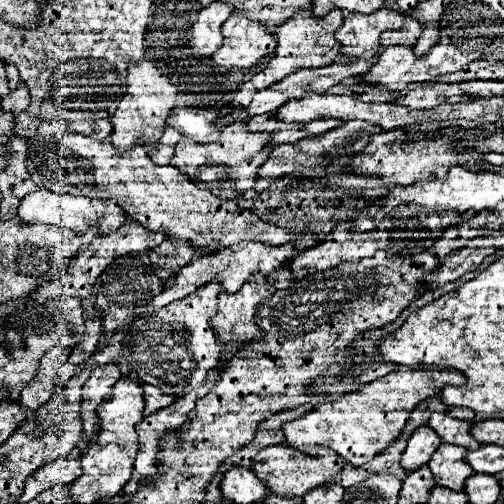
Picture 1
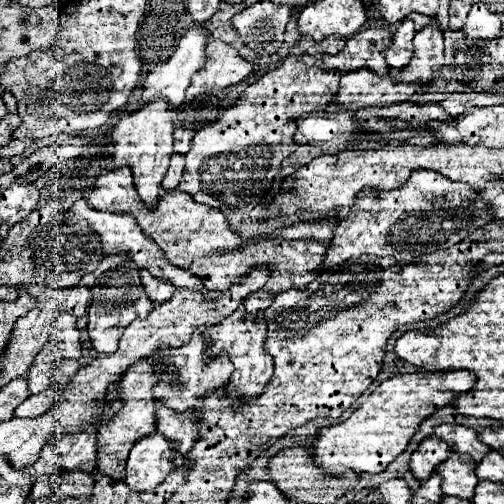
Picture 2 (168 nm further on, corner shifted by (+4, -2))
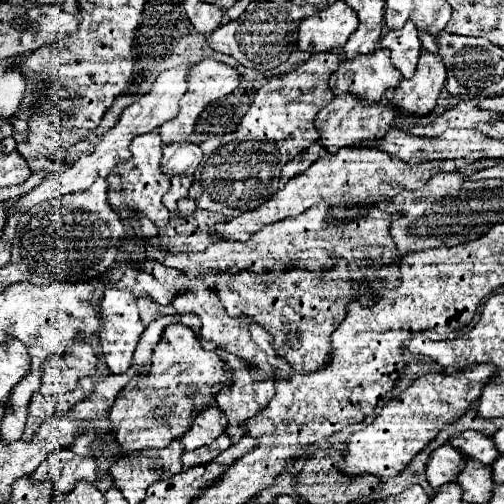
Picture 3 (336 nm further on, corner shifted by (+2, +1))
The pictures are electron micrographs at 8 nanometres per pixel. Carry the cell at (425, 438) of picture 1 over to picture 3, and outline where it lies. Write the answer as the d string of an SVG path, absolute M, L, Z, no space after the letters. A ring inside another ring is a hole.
M441 445L433 451L431 461L427 465L427 481L433 489L439 489L445 483L457 481L457 475L465 467L465 457L453 449L451 445Z

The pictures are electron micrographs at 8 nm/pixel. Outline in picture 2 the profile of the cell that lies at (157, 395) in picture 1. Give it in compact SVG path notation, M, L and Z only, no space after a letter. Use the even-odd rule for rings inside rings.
M159 406L155 412L157 418L157 430L165 434L169 440L177 442L179 452L189 452L193 446L193 440L197 440L197 418L193 410L175 412L171 408Z

